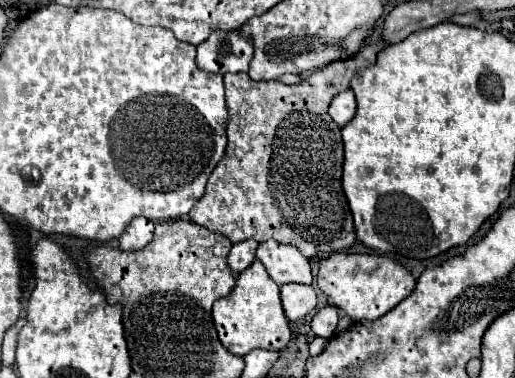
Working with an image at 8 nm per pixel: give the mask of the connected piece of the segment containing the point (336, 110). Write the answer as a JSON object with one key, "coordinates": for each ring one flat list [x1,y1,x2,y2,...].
{"coordinates":[[347,89,347,91,341,91,339,95,335,95,335,99,333,99,331,105,329,105,329,115,331,115,331,119,333,119,339,127,343,127,345,123,349,123,349,121,353,119,355,107,357,107,355,95,353,95,351,89]]}

